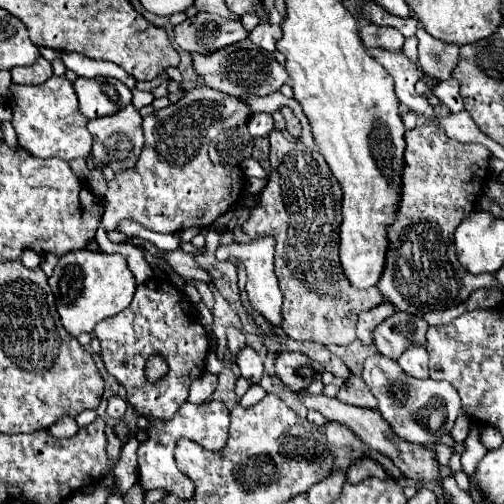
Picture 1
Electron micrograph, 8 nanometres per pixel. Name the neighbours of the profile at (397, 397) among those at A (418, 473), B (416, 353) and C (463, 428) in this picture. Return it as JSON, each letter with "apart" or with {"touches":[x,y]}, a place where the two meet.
{"A":{"touches":[396,434]},"B":{"touches":[408,374]},"C":{"touches":[454,422]}}

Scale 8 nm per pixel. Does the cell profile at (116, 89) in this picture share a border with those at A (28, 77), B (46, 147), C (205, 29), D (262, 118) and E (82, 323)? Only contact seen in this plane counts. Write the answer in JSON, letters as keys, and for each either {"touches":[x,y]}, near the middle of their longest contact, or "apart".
{"A":"apart","B":{"touches":[78,103]},"C":"apart","D":"apart","E":"apart"}

